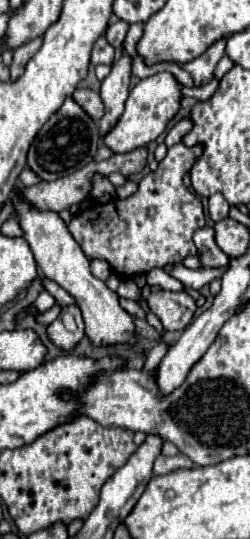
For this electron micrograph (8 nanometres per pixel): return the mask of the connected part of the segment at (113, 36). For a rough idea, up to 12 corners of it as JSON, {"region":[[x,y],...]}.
{"region":[[123,20],[111,24],[105,32],[117,52],[125,40],[129,24]]}

